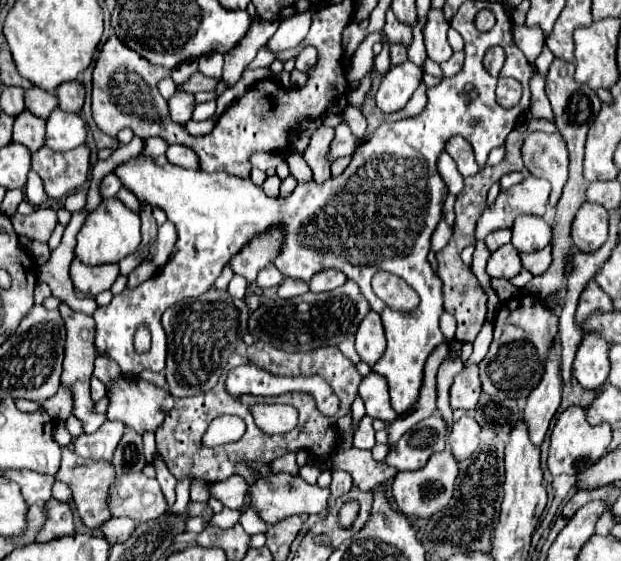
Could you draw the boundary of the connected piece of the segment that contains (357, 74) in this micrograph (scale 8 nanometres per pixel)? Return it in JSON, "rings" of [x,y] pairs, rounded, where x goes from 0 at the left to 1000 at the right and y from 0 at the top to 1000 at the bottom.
{"rings":[[[612,55],[596,59],[586,77],[576,84],[576,91],[570,94],[567,109],[564,109],[564,123],[557,127],[557,141],[567,152],[570,144],[583,144],[589,137],[589,130],[596,130],[596,123],[602,119],[602,94],[599,94],[599,80],[612,73]]]}

